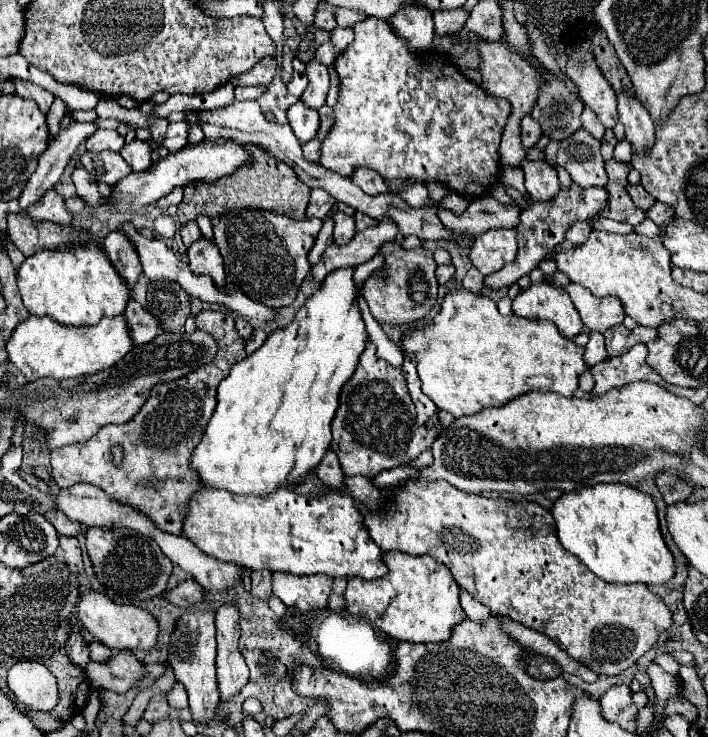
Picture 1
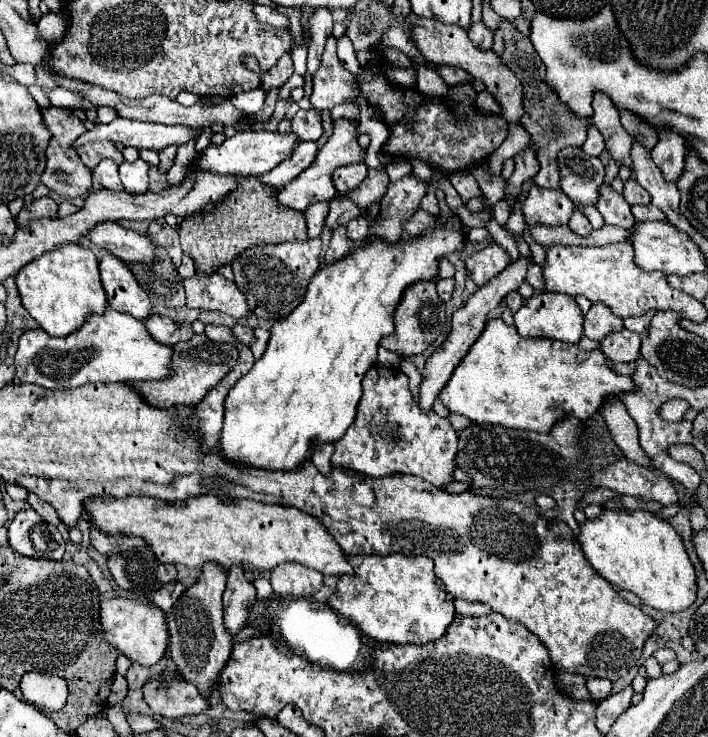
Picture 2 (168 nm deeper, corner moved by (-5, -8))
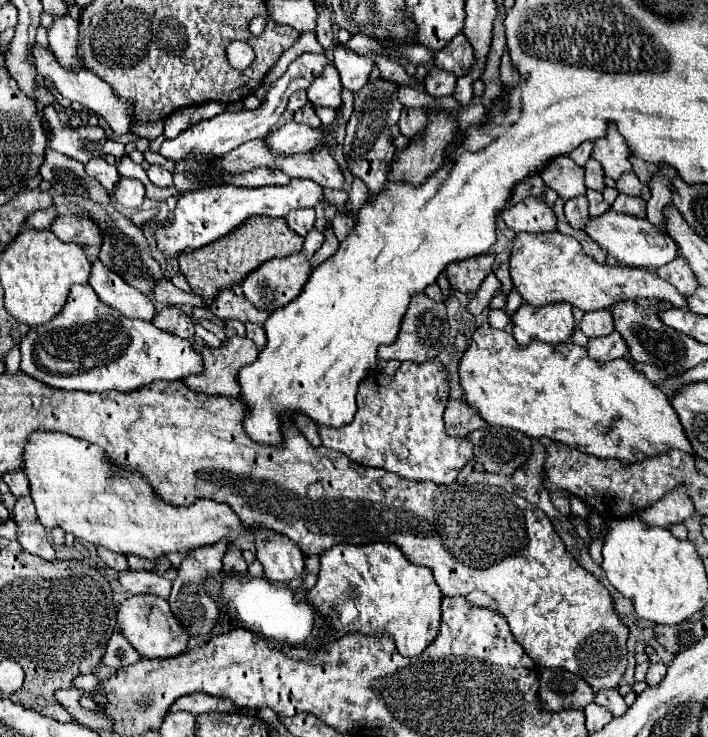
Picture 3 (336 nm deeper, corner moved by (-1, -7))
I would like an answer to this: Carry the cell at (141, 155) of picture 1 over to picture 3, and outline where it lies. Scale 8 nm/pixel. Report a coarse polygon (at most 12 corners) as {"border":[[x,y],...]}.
{"border":[[122,177],[114,199],[126,209],[138,209],[144,185],[138,179]]}

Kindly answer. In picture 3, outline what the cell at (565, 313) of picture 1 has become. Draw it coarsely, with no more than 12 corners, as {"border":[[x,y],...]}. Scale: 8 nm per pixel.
{"border":[[570,303],[512,313],[518,345],[562,343],[574,333]]}

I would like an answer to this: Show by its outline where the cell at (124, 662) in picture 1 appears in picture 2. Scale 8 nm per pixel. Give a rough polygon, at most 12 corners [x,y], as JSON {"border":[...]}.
{"border":[[154,676],[144,700],[154,714],[176,720],[202,714],[210,700],[180,678],[164,692]]}

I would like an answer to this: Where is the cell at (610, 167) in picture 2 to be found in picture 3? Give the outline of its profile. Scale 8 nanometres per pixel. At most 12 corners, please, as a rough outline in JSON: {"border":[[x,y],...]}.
{"border":[[590,159],[584,165],[586,187],[602,191],[604,169]]}

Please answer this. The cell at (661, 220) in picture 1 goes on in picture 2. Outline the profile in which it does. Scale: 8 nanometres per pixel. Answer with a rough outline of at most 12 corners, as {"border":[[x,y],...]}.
{"border":[[634,204],[636,220],[662,220],[664,214],[648,204]]}

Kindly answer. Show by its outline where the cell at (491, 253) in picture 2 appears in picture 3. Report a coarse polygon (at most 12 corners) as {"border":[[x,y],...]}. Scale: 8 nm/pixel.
{"border":[[494,253],[450,263],[452,289],[476,291],[492,273]]}

